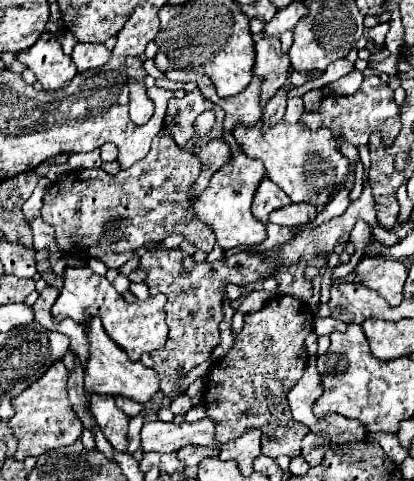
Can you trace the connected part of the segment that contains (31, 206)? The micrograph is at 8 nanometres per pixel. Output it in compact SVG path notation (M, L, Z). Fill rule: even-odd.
M42 177L40 179L40 183L36 185L36 189L34 189L34 193L30 195L30 199L24 203L24 207L22 207L22 213L24 213L24 217L26 217L26 221L34 221L34 217L38 217L40 215L40 207L42 207L42 195L46 193L46 189L50 187L50 181L46 179L46 177Z

